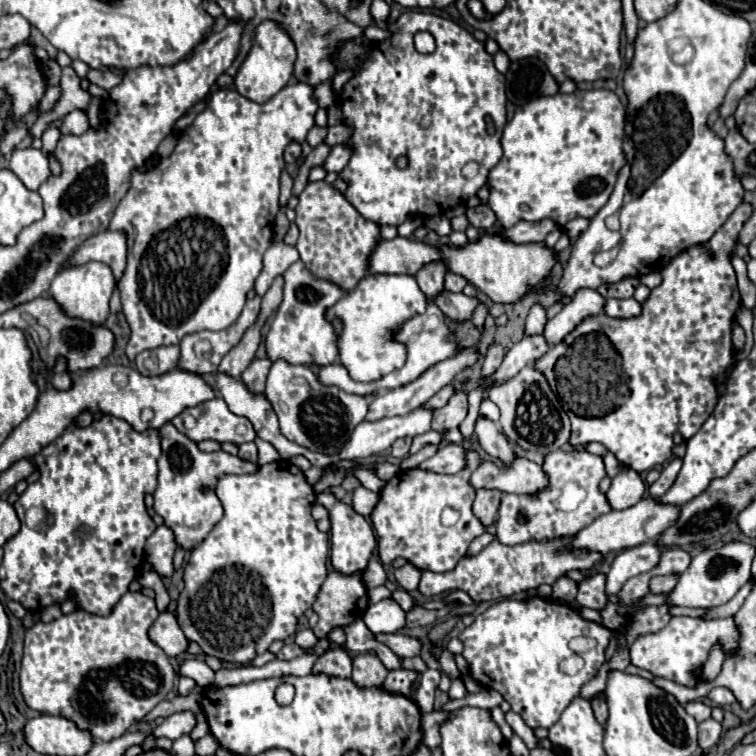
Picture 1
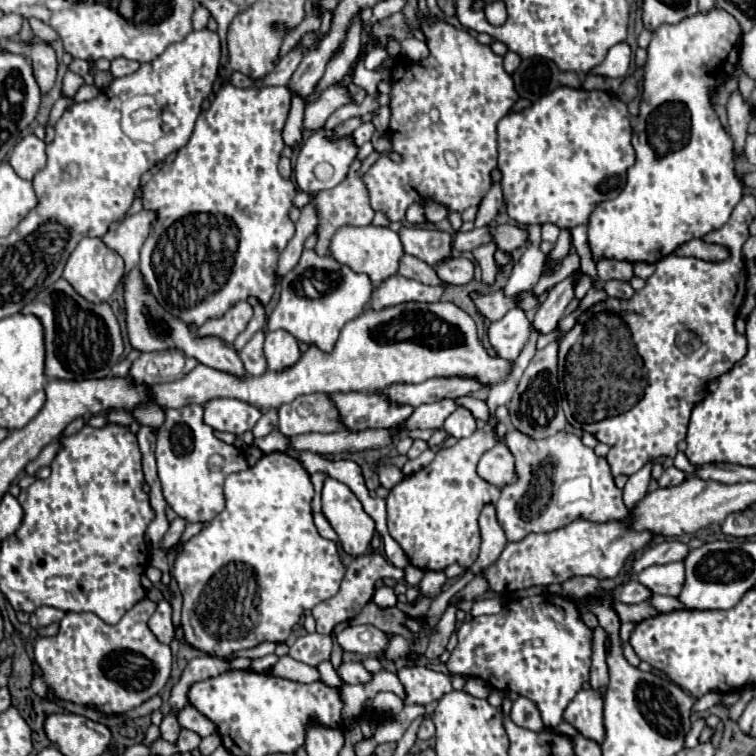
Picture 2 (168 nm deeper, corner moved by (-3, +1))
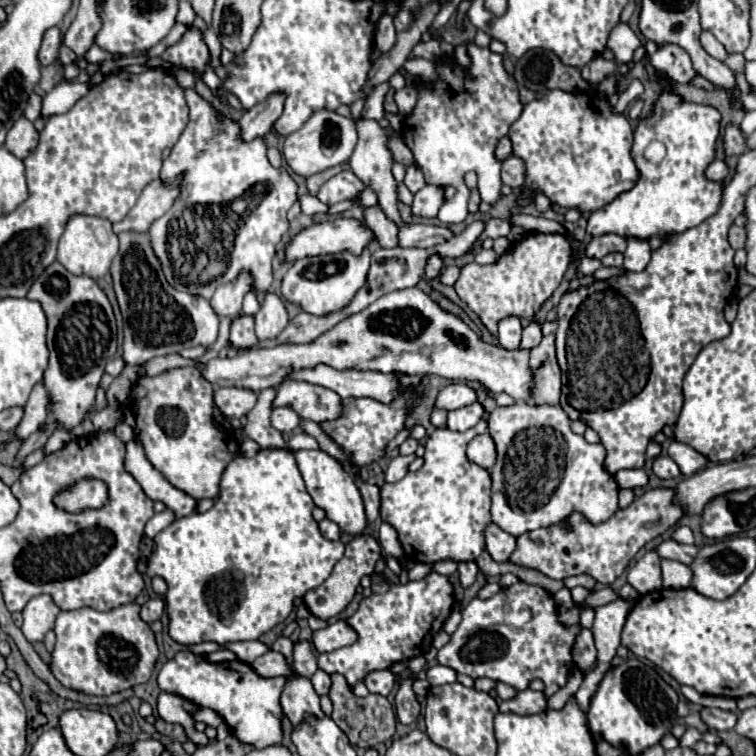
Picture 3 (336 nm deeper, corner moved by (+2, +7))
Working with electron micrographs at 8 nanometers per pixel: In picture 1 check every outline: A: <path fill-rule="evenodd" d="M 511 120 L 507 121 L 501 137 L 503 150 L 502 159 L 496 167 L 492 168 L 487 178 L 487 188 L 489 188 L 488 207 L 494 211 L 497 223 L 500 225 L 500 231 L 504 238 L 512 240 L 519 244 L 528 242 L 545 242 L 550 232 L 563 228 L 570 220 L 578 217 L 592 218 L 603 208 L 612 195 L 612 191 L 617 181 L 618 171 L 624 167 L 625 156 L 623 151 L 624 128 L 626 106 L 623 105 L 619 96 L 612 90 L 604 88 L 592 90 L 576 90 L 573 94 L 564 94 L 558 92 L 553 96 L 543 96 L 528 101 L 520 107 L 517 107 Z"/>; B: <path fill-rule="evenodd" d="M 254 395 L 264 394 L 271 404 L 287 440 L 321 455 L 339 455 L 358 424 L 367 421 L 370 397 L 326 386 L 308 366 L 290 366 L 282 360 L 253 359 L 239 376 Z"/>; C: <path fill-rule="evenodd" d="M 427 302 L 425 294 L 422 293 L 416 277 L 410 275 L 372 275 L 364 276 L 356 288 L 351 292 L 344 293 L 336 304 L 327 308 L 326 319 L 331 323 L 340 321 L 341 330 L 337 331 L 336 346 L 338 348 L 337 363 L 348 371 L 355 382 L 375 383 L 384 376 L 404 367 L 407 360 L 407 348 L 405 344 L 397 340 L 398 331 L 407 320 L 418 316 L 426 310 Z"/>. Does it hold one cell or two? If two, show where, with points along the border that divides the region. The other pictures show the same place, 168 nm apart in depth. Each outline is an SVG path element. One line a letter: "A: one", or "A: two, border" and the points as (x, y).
A: two, border (562, 227), (554, 219), (545, 217), (533, 221), (521, 220), (509, 228), (500, 229)
B: two, border (272, 362), (266, 378), (263, 393)
C: one

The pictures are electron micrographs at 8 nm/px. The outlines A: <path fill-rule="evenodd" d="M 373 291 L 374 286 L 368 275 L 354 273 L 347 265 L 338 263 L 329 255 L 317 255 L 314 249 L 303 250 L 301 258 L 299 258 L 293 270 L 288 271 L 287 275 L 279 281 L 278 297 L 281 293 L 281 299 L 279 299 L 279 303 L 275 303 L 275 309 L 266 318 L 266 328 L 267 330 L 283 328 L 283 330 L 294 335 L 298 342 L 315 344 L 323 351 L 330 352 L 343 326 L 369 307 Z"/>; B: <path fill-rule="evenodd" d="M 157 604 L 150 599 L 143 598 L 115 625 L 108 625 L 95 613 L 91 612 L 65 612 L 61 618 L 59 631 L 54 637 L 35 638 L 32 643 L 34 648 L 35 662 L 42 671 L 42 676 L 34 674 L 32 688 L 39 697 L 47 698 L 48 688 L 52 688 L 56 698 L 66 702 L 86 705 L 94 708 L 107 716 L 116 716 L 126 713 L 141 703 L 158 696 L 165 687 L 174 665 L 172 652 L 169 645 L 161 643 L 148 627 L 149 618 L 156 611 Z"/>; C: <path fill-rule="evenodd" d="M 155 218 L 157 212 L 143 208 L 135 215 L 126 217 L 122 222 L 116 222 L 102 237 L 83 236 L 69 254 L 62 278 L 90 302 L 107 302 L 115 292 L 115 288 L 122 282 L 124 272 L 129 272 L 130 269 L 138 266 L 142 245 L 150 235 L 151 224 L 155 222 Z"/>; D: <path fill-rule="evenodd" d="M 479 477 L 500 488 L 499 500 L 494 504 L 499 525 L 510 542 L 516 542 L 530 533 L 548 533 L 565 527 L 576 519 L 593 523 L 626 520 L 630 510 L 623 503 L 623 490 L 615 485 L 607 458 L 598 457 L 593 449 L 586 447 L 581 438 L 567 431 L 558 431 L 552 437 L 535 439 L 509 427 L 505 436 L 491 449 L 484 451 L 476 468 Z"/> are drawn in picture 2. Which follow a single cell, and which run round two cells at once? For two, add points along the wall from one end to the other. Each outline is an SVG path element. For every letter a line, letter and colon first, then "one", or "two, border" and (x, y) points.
A: one
B: one
C: two, border (102, 237), (102, 240), (122, 258), (125, 271)
D: two, border (501, 439), (514, 459), (514, 478), (499, 487)

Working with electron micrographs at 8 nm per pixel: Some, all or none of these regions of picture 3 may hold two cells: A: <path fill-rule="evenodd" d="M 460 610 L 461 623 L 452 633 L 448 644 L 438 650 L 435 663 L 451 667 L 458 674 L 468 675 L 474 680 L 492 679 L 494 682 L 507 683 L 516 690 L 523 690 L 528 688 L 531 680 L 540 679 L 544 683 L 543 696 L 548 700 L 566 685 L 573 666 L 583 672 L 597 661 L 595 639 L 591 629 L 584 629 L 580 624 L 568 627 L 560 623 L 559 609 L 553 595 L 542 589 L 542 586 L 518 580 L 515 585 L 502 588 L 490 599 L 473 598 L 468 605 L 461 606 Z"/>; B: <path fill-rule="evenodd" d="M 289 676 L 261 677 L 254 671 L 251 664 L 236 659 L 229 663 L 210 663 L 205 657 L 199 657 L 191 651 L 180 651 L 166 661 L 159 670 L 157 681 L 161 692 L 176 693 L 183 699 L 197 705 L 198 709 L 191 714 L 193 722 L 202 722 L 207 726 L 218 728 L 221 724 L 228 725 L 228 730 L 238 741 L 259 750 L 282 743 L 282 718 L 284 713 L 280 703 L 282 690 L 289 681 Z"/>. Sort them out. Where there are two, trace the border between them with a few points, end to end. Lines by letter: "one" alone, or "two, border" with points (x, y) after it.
A: two, border (583, 628), (574, 639), (571, 650), (572, 663), (574, 665)
B: two, border (198, 707), (211, 708), (222, 719), (223, 723)

